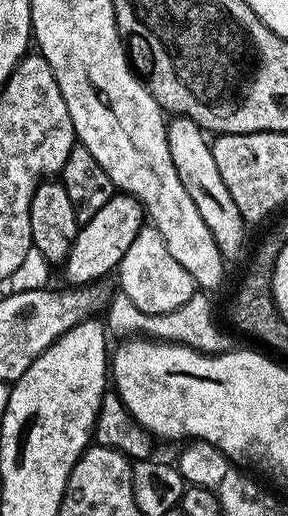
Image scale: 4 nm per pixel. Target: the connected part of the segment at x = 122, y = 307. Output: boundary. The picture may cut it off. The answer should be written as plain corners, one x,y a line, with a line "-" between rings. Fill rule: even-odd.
119,292
107,305
105,326
114,337
116,334
116,339
119,340
139,335
161,342
179,342
183,346
200,350
203,354
221,354
228,349
229,342
227,342
226,336
219,331
219,326
215,323
214,316
211,315
211,302
207,298
210,297
206,293
197,292
188,302
181,304
181,308
177,308
173,312
146,314
133,304
133,300
129,300
129,296

